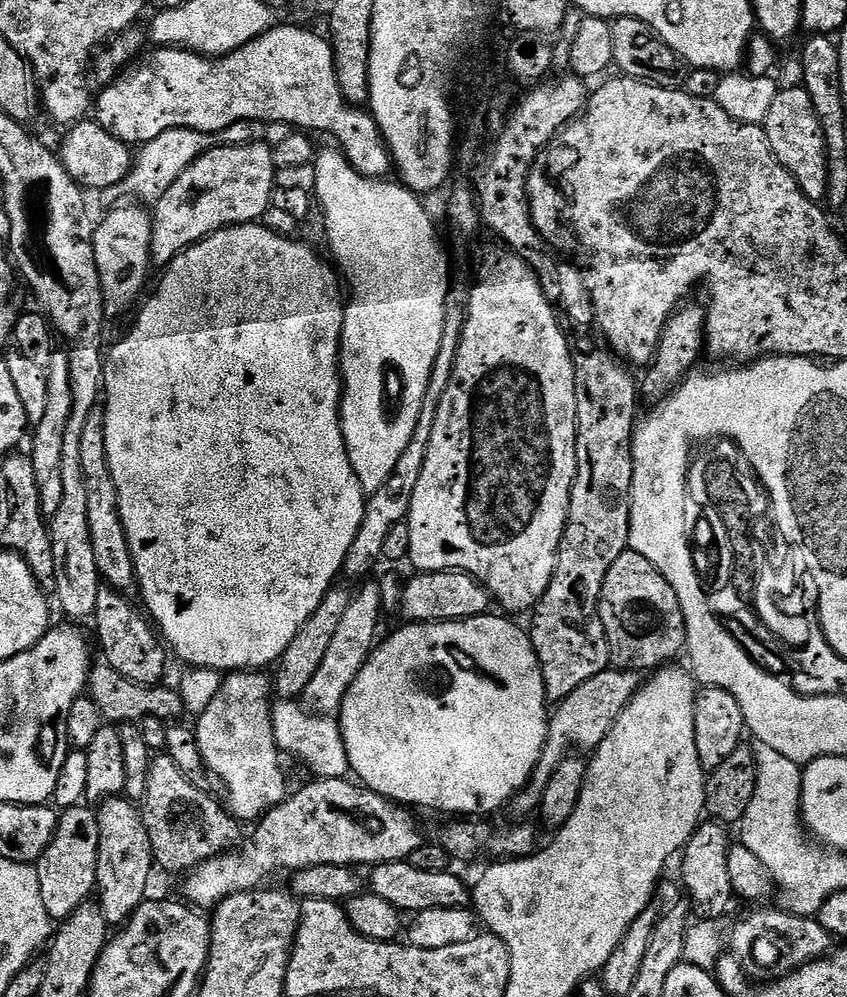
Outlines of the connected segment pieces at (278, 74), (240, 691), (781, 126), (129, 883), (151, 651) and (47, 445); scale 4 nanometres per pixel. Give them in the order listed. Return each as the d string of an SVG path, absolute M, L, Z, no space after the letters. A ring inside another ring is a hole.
M284 24L281 28L273 26L246 46L215 58L189 52L187 48L160 46L152 50L156 52L145 51L139 59L128 64L114 81L99 89L100 97L94 100L94 119L107 132L114 134L114 138L129 146L146 144L171 128L215 133L240 121L265 120L268 124L293 124L296 127L293 129L308 134L329 132L340 143L337 144L339 151L343 152L354 170L373 178L387 177L394 165L388 155L384 135L380 133L371 111L349 104L340 93L332 65L332 45L321 36L304 28L295 28L292 24Z
M260 670L227 673L221 679L218 694L214 694L210 706L206 706L206 710L195 717L196 748L200 751L200 760L224 783L224 788L228 791L226 808L241 822L259 821L265 812L281 804L290 792L290 787L288 788L287 782L284 781L284 772L280 769L282 753L276 746L272 729L274 684L264 675Z
M803 86L782 89L769 104L767 101L762 127L774 158L798 182L802 194L823 201L828 194L828 152L824 149L822 126L818 126L818 114L814 114L810 94L806 94Z
M127 798L105 800L99 805L96 817L98 818L96 863L98 903L109 926L123 926L149 895L148 879L152 876L152 868L154 869L150 834L146 834L141 809Z
M107 586L101 587L98 594L94 621L96 620L96 636L100 639L100 648L104 651L103 663L118 670L122 678L130 678L130 682L159 684L165 679L163 677L165 645L154 631L153 625L142 615L141 609L139 607L136 609L128 600L131 599L127 595Z
M53 351L50 362L44 373L44 405L43 417L34 426L30 436L32 449L30 455L34 468L34 478L40 491L40 505L45 517L58 514L58 506L62 506L62 442L64 427L68 425L72 409L72 391L70 390L70 362L67 351ZM36 432L36 433L35 433Z

